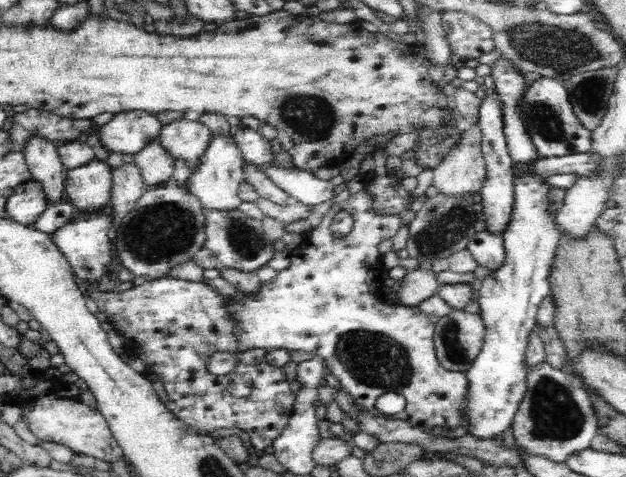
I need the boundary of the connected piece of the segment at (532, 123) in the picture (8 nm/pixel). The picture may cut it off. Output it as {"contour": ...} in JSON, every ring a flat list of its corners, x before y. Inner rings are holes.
{"contour":[[541,77,527,86,523,94,522,109,523,122,526,123,526,132,534,143,539,156,550,158,566,156,570,153,590,153,590,138,592,131,588,130,574,114,570,103,568,90,558,80]]}

